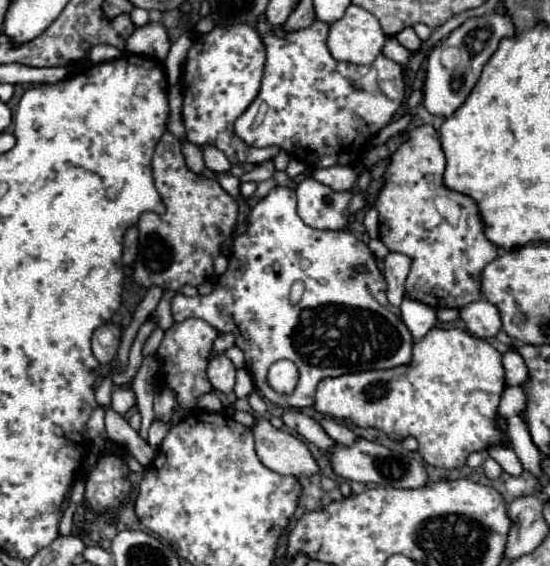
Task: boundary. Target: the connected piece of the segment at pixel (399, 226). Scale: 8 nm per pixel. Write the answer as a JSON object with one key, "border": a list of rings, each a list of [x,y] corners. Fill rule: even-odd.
{"border":[[[429,124],[417,126],[409,132],[409,140],[391,156],[375,208],[379,210],[379,238],[383,244],[391,252],[413,258],[405,296],[431,308],[461,308],[481,298],[479,274],[485,264],[497,258],[499,250],[483,234],[475,200],[443,186],[443,170],[445,154],[437,130]],[[437,198],[449,198],[457,204],[459,214],[455,224],[437,208]]]}

